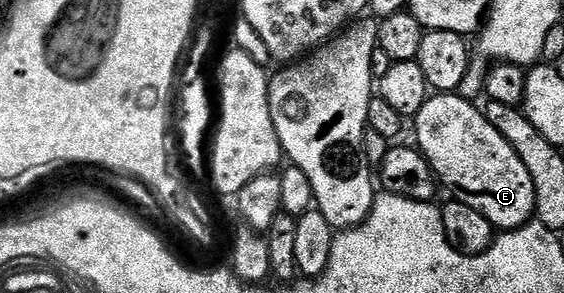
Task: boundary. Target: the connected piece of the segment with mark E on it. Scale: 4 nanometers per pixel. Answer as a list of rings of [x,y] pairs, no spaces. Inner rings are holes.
[[[435,93],[413,117],[418,150],[427,159],[436,180],[452,191],[458,202],[470,205],[500,232],[512,231],[532,222],[535,213],[533,177],[521,157],[489,125],[482,110],[458,93]]]

